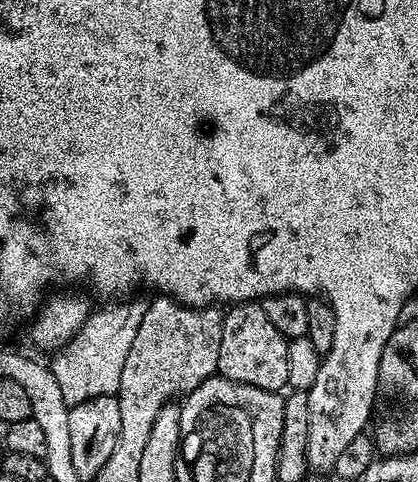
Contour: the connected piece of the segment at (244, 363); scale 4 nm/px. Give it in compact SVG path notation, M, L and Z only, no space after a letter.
M257 301L235 302L222 316L218 374L240 384L252 384L265 390L285 391L289 347L287 338L276 332L276 327L268 321L268 315L262 305Z

